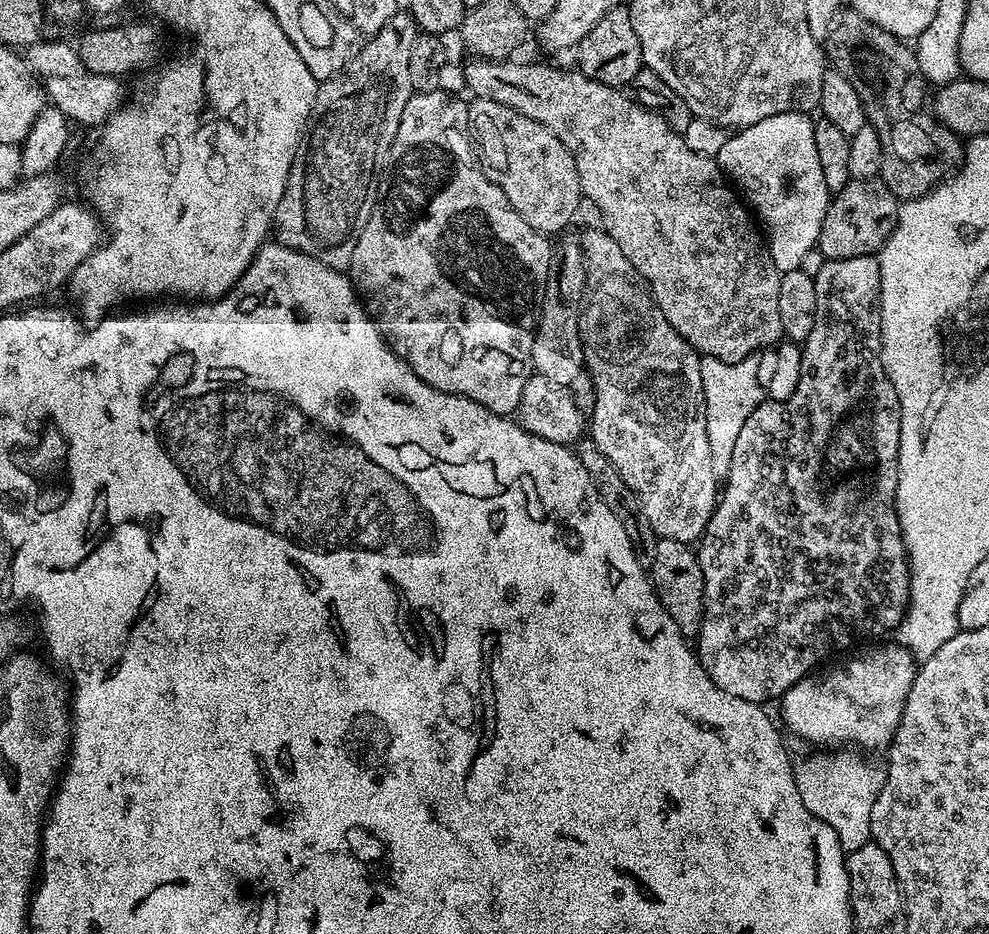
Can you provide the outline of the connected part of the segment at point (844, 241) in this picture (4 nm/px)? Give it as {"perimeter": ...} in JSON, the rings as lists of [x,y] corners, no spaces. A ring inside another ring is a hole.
{"perimeter":[[[849,180],[844,191],[831,199],[822,222],[818,247],[824,259],[876,256],[888,241],[888,235],[896,228],[897,211],[896,195],[886,187],[883,180]]]}

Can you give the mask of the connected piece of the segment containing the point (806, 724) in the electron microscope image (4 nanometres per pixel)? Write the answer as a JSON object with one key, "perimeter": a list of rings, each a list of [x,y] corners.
{"perimeter":[[[891,642],[892,644],[884,644],[881,648],[872,648],[869,652],[864,652],[861,656],[852,656],[845,664],[840,664],[837,668],[832,668],[829,672],[824,672],[821,676],[817,674],[809,674],[804,676],[797,682],[790,690],[786,690],[782,699],[779,701],[780,708],[784,711],[784,724],[783,727],[793,732],[796,736],[801,736],[804,740],[809,740],[812,744],[832,744],[828,746],[854,746],[850,744],[857,744],[860,748],[880,748],[891,744],[892,736],[896,732],[898,722],[902,718],[902,710],[906,706],[906,698],[910,694],[910,686],[916,677],[916,670],[918,667],[917,657],[913,656],[909,648],[903,648],[899,642]]]}

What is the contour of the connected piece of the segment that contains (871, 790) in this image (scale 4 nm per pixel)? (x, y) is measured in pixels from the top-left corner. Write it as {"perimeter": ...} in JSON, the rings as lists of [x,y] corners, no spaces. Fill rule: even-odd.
{"perimeter":[[[832,750],[829,756],[812,756],[808,760],[808,772],[796,773],[796,786],[800,797],[810,810],[822,822],[826,822],[838,834],[840,845],[845,853],[858,850],[858,846],[870,843],[870,810],[878,798],[886,775],[883,767],[875,768],[864,760],[859,760],[850,750]]]}

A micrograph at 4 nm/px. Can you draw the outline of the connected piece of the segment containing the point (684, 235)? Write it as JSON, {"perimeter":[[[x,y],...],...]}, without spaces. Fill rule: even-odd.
{"perimeter":[[[472,58],[467,62],[469,64],[464,64],[462,68],[464,87],[469,93],[473,92],[471,94],[473,97],[502,102],[502,106],[510,106],[510,110],[518,110],[518,114],[526,114],[526,118],[534,118],[534,122],[546,126],[546,130],[553,132],[558,142],[562,142],[562,146],[566,146],[566,150],[572,152],[580,179],[581,193],[586,198],[590,198],[601,210],[604,219],[603,231],[607,232],[610,238],[614,238],[614,242],[618,242],[618,250],[626,254],[630,266],[634,266],[634,270],[638,270],[640,277],[647,282],[657,306],[662,310],[662,314],[666,314],[666,322],[670,322],[670,326],[674,326],[674,330],[682,334],[682,338],[689,346],[696,349],[701,356],[713,356],[727,364],[737,364],[748,356],[756,356],[772,344],[780,343],[784,336],[782,314],[778,314],[778,286],[782,274],[774,266],[774,258],[770,258],[767,247],[762,243],[761,229],[754,223],[749,209],[738,199],[733,185],[726,179],[719,163],[713,157],[694,154],[694,150],[686,146],[683,135],[674,131],[660,113],[645,108],[643,104],[637,104],[627,91],[611,88],[608,84],[585,76],[579,70],[563,72],[562,69],[551,68],[548,64],[512,64],[516,62],[508,60]]]}

